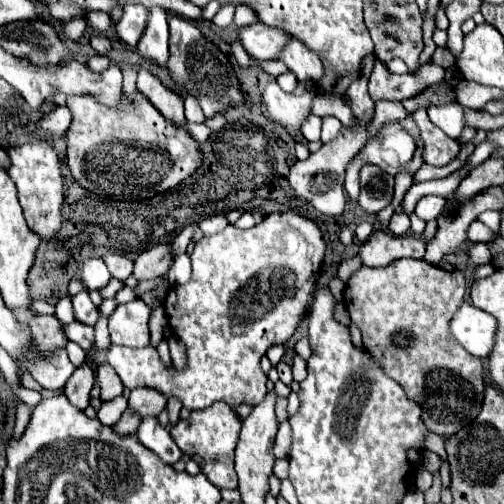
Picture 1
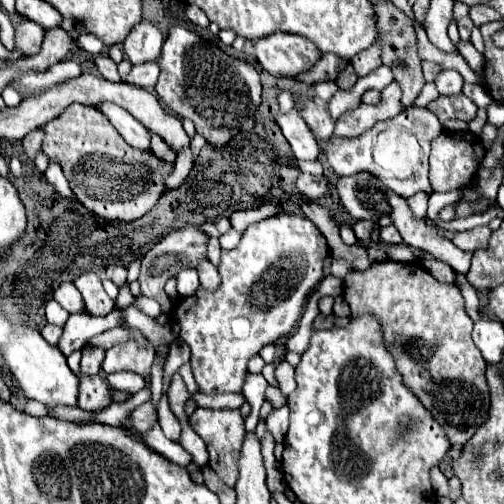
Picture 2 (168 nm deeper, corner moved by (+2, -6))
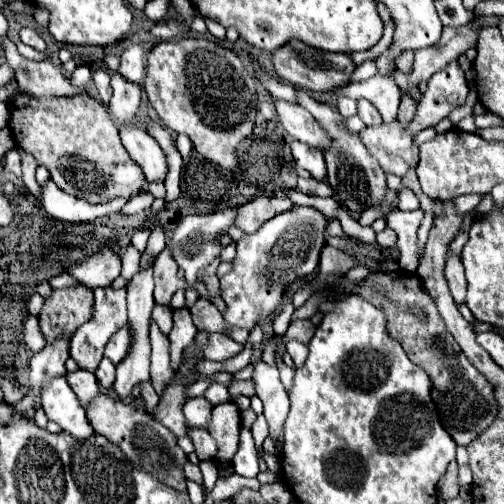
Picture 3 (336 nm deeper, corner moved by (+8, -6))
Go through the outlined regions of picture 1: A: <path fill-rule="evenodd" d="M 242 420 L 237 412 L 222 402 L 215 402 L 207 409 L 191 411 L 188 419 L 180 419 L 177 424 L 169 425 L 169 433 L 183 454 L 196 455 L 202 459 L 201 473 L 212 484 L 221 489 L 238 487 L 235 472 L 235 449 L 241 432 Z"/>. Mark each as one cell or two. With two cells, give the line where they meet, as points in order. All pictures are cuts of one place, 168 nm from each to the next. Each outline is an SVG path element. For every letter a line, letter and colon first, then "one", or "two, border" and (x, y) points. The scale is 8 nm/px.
A: one

